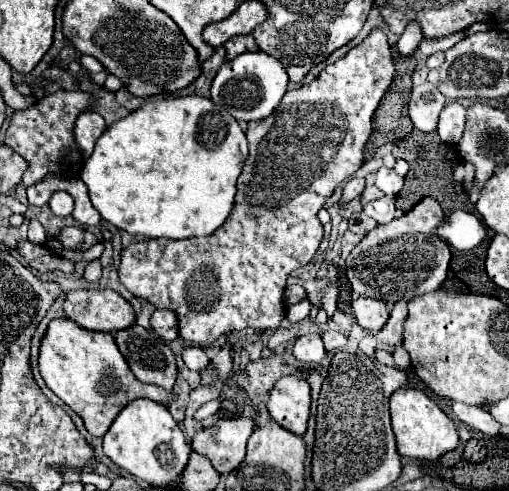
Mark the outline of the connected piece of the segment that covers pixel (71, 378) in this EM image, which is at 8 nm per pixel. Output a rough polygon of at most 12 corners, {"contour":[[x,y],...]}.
{"contour":[[53,318],[47,388],[103,436],[121,408],[171,392],[131,374],[113,334]]}

